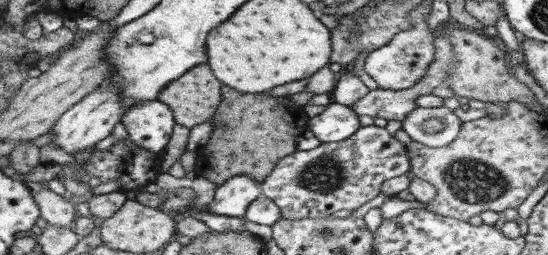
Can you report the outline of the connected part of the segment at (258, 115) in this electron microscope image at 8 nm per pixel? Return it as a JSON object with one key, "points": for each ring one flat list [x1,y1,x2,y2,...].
{"points":[[229,86,223,88,223,101,215,116,209,120,213,124,212,136,204,146,199,147,195,173,221,186,233,176,251,176,257,182,263,182,277,166,279,160,297,151,297,140,309,129,309,115,305,106,291,102,289,95,268,97,261,93,243,94]]}

